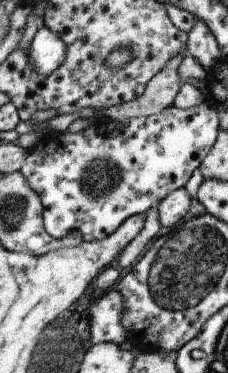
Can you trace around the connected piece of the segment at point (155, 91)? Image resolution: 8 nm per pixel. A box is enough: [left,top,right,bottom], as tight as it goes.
[90,54,183,122]

